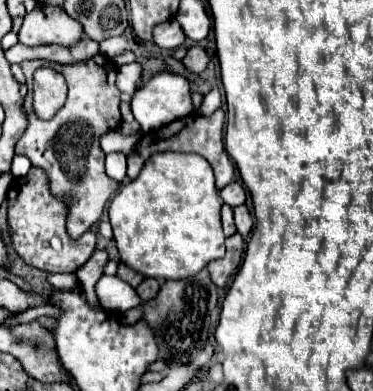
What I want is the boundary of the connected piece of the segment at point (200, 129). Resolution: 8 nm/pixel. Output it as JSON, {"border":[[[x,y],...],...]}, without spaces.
{"border":[[[216,110],[212,116],[202,116],[202,114],[190,114],[182,120],[176,120],[160,130],[148,132],[140,138],[136,150],[132,154],[128,154],[128,178],[134,180],[140,172],[140,168],[144,166],[144,162],[156,154],[156,152],[166,152],[166,150],[176,150],[176,152],[194,152],[204,156],[210,166],[214,168],[216,174],[216,188],[222,190],[226,184],[230,184],[234,180],[234,166],[230,162],[230,156],[224,150],[224,142],[222,142],[222,134],[224,134],[224,112]]]}

